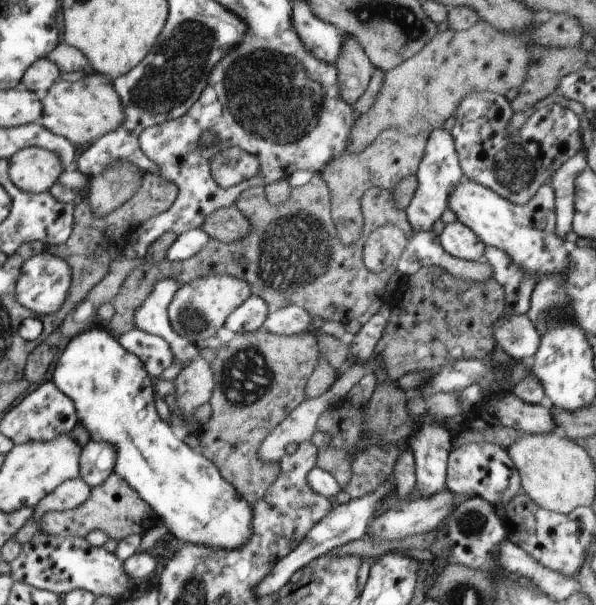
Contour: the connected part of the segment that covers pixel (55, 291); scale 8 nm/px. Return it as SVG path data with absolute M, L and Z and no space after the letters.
M44 249L23 263L19 281L16 283L16 299L20 305L36 313L36 315L54 314L62 307L70 284L72 283L72 267L67 259L49 253Z

